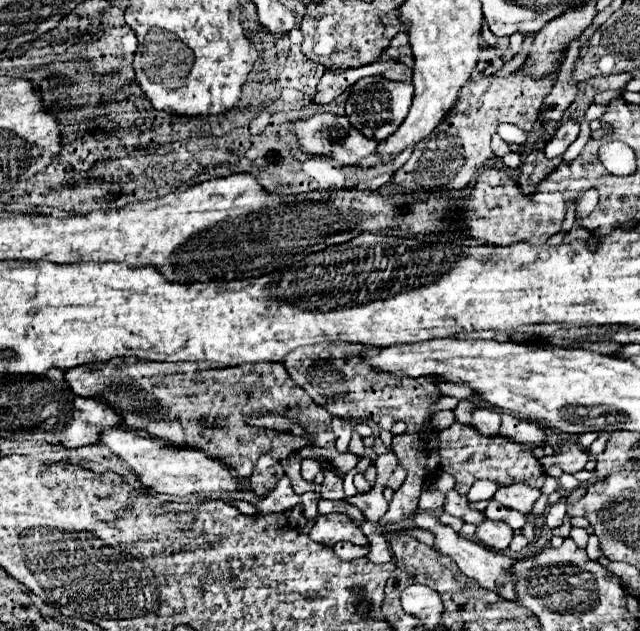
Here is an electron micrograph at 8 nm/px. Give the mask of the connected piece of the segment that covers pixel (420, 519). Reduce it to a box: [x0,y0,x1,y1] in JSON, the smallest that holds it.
[414,512,518,600]

